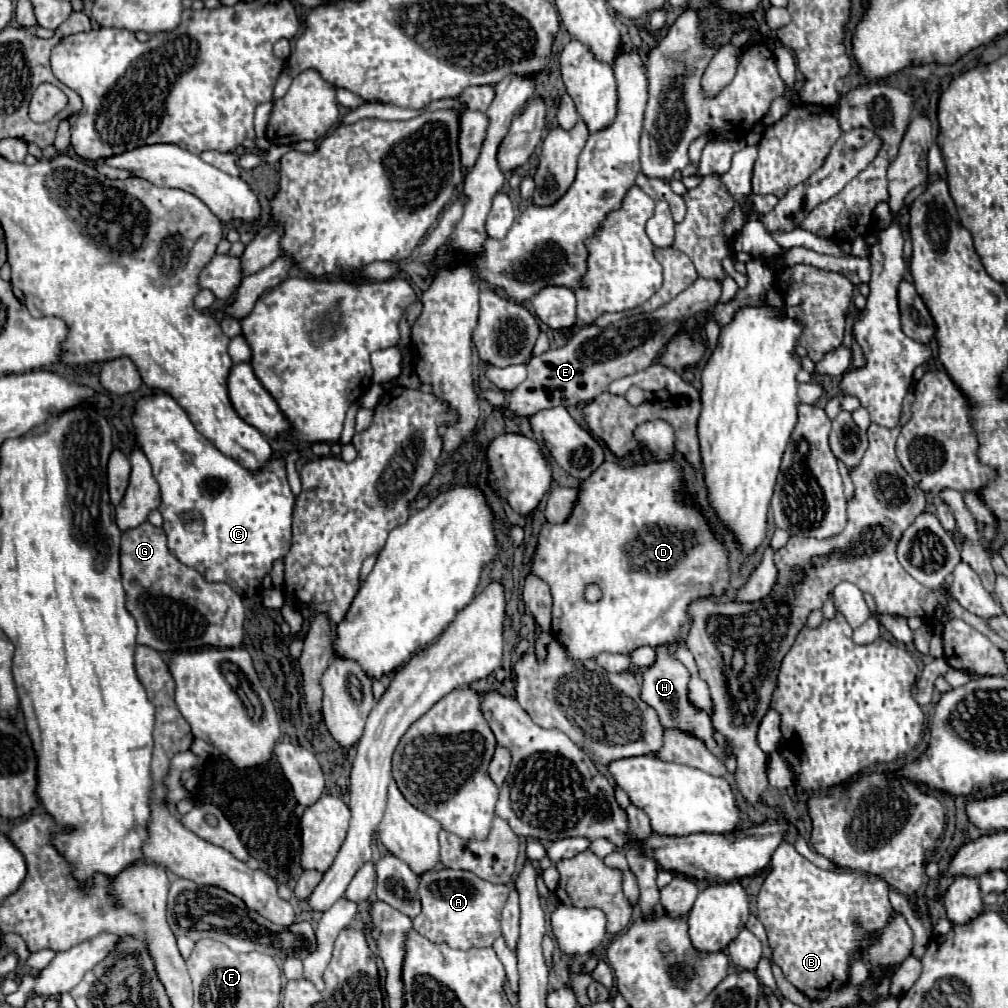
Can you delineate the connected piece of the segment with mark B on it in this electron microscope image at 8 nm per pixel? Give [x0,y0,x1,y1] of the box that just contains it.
[758,842,892,1000]

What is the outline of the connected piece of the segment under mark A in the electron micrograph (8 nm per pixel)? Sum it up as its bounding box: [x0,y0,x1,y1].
[412,870,508,950]

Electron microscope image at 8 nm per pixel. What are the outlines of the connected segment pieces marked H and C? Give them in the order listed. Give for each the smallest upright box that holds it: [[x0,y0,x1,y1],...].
[[642,646,714,742],[132,394,294,598]]

